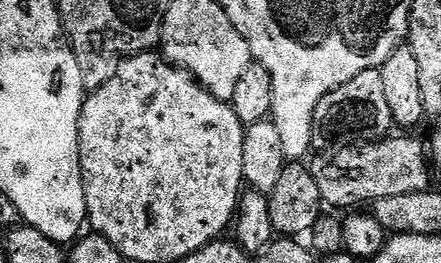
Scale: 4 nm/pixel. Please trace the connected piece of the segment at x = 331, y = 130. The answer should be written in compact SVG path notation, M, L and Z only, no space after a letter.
M381 69L360 72L360 76L352 76L348 84L340 84L340 88L328 92L328 96L316 104L314 128L319 135L331 138L334 144L365 144L391 137L395 124L384 93Z

